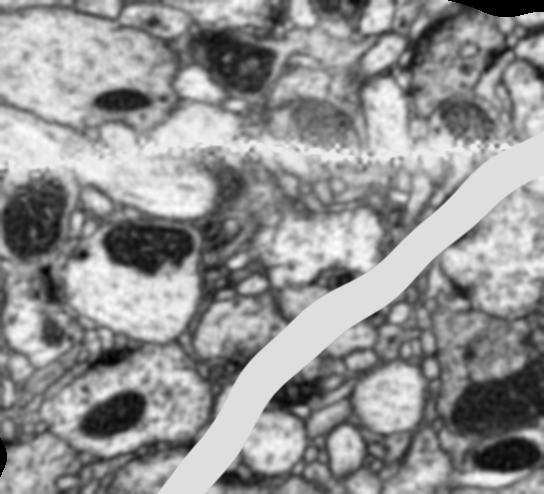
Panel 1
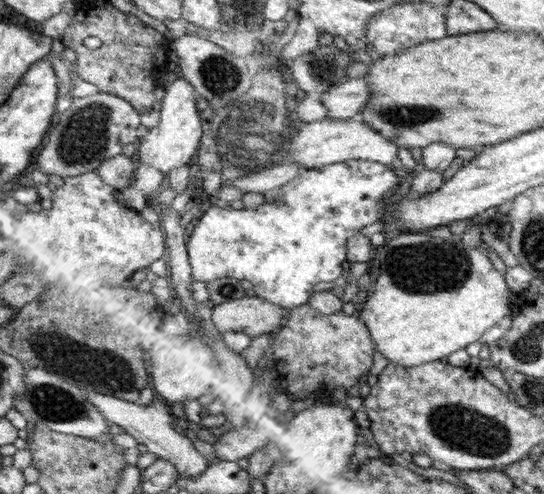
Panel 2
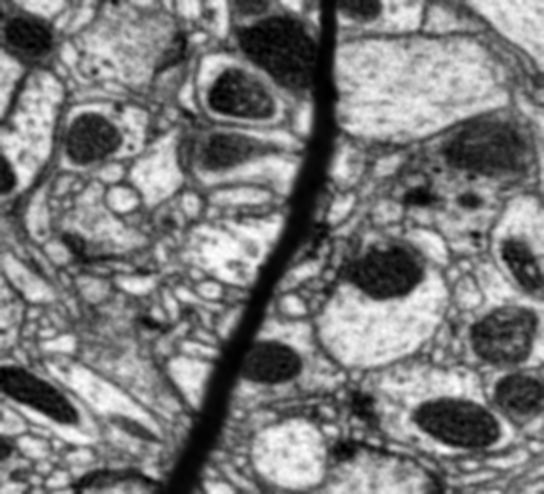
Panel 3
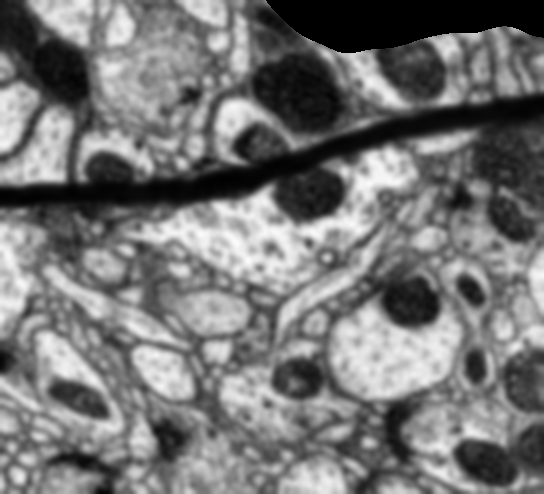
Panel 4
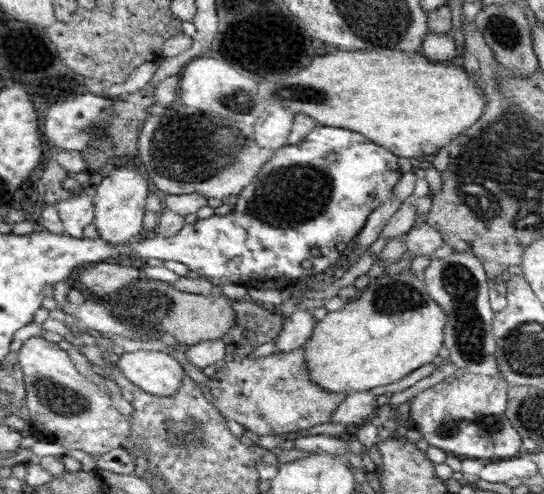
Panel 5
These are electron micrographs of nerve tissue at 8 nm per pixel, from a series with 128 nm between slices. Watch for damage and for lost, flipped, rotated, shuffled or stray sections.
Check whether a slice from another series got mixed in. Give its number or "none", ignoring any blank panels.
none

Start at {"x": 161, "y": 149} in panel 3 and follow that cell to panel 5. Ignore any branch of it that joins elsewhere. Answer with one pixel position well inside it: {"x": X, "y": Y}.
{"x": 118, "y": 203}

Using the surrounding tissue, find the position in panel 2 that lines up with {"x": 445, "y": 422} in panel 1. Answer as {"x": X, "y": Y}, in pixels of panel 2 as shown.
{"x": 138, "y": 380}

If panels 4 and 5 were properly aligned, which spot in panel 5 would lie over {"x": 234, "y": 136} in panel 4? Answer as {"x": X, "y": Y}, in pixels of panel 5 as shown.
{"x": 200, "y": 87}

